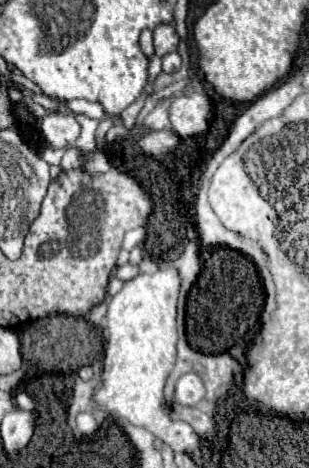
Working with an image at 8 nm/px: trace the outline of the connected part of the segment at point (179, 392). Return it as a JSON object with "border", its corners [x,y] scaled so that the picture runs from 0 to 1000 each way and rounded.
{"border":[[[615,793],[615,797],[595,797],[576,818],[570,818],[570,857],[583,865],[634,865],[641,857],[654,857],[667,844],[667,827],[660,827],[660,814],[641,797]]]}

